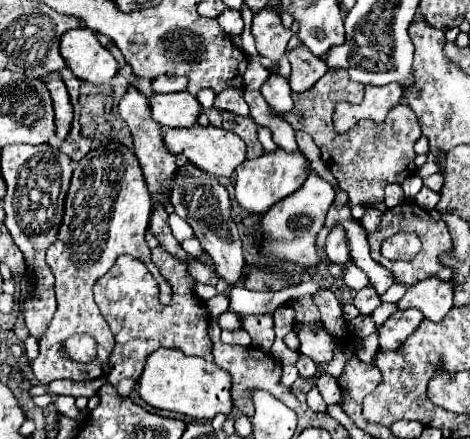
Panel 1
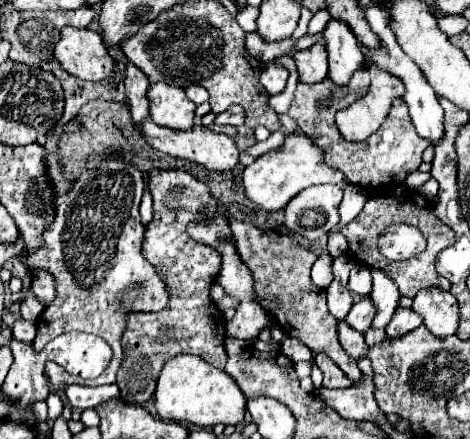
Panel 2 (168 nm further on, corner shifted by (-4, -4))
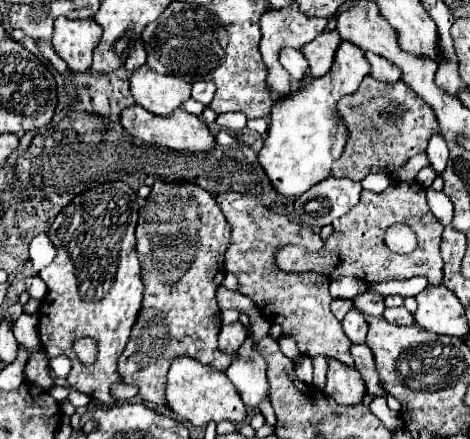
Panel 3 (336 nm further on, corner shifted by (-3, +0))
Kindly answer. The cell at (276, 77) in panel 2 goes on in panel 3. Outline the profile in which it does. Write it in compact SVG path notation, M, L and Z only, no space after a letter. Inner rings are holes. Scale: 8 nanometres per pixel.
M292 48L280 50L280 64L290 72L290 76L294 80L302 80L308 70L308 62L306 62L304 54L300 50L292 50Z

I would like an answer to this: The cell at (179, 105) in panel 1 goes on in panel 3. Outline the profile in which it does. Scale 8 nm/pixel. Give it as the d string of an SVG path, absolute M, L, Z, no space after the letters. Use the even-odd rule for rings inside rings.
M140 66L140 70L130 74L130 90L136 104L158 116L170 114L190 98L188 82L176 76L156 74L148 66Z

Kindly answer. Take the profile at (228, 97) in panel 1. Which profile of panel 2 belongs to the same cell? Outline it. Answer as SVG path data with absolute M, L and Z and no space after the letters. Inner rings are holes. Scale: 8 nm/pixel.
M233 104L233 106L229 106L225 112L217 114L215 122L217 122L217 124L233 124L233 126L241 126L241 124L245 122L245 110L243 110L241 106Z

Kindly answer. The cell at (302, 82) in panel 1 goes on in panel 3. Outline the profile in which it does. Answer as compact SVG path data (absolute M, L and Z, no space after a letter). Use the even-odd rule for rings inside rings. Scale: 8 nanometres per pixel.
M328 30L328 32L320 34L320 38L314 38L312 42L308 42L308 46L302 48L302 52L310 64L312 76L324 76L330 70L340 42L342 42L340 34L336 34L336 30Z

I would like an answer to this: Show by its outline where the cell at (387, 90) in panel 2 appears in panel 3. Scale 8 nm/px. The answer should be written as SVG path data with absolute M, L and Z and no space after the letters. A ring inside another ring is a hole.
M366 54L366 58L368 58L370 66L372 66L372 72L370 72L372 78L376 78L380 82L390 82L390 84L400 80L400 76L402 76L400 68L394 66L392 62L388 62L386 58L380 58L378 54Z

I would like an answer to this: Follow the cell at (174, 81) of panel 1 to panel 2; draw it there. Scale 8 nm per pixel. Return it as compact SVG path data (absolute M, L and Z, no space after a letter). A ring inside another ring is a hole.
M187 86L187 88L185 88L185 94L187 94L187 98L191 98L195 104L201 104L201 102L205 102L205 100L209 98L207 90L201 88L201 86Z

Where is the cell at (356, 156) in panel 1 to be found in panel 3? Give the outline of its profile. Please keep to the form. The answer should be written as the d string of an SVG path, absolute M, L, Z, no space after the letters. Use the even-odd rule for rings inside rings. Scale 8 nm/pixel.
M366 76L356 94L342 98L338 112L350 128L350 136L342 156L332 164L332 174L336 178L362 180L372 172L390 176L412 156L426 152L428 138L438 132L434 110L420 96L416 96L414 90L408 90L404 80L386 84ZM392 110L400 110L400 116Z

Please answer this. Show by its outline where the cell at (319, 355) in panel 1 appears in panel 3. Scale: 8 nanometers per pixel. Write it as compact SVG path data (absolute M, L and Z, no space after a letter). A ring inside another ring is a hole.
M328 360L328 362L330 362L328 384L324 388L324 394L328 394L328 398L334 398L342 406L362 404L366 386L358 370L344 366L342 362L336 362L336 360Z

